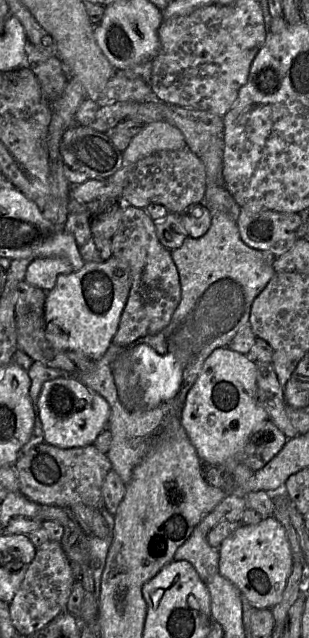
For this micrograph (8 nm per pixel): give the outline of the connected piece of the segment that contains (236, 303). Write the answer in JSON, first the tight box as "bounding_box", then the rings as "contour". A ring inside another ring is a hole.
{"bounding_box":[27,212,276,484],"contour":[[[212,212],[208,231],[200,238],[188,236],[179,248],[171,251],[171,255],[179,273],[181,300],[170,323],[162,331],[128,344],[111,344],[104,355],[94,362],[90,372],[77,377],[36,361],[27,370],[31,379],[30,397],[34,409],[39,409],[38,398],[43,384],[58,377],[78,378],[106,399],[111,409],[108,428],[112,435],[112,442],[106,455],[112,469],[125,484],[129,483],[135,467],[154,446],[164,420],[174,415],[181,418],[187,394],[198,379],[205,360],[215,349],[228,346],[236,333],[250,324],[253,301],[276,272],[273,267],[275,257],[269,252],[246,245],[240,237],[237,219],[227,212]]]}

